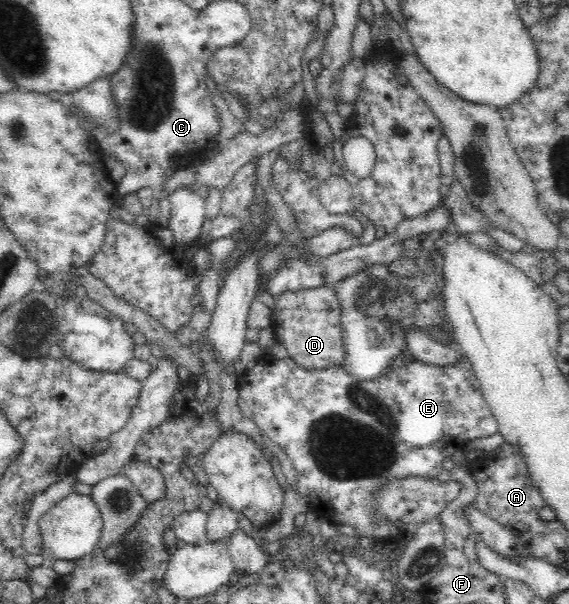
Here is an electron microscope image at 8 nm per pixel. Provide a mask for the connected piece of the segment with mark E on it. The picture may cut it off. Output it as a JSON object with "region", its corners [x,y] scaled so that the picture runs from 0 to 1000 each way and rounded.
{"region":[[[467,586],[453,593],[446,608],[420,623],[420,657],[417,664],[425,685],[429,685],[432,692],[443,694],[453,704],[460,719],[471,722],[489,735],[515,765],[515,772],[520,776],[520,791],[524,795],[522,815],[529,821],[543,825],[548,834],[552,834],[548,825],[555,825],[566,838],[578,838],[580,848],[587,848],[587,851],[580,851],[580,861],[587,861],[589,858],[598,861],[605,869],[622,873],[633,889],[656,891],[671,904],[677,902],[673,906],[685,912],[689,912],[691,906],[699,899],[707,899],[715,869],[707,869],[707,866],[685,866],[685,861],[671,859],[671,856],[661,853],[659,831],[656,831],[656,828],[659,826],[663,811],[675,800],[691,796],[692,793],[712,793],[717,790],[766,793],[766,788],[779,778],[777,765],[780,765],[782,758],[794,755],[798,750],[796,745],[801,742],[815,742],[824,730],[865,722],[875,715],[873,695],[863,675],[851,662],[845,639],[840,632],[840,624],[835,621],[828,596],[817,588],[814,588],[808,596],[791,599],[791,603],[780,603],[780,606],[731,598],[715,591],[707,606],[687,608],[664,626],[641,631],[622,626],[603,604],[582,606],[580,609],[566,613],[538,611],[524,606],[510,591],[489,594],[482,593],[478,586]]]}

